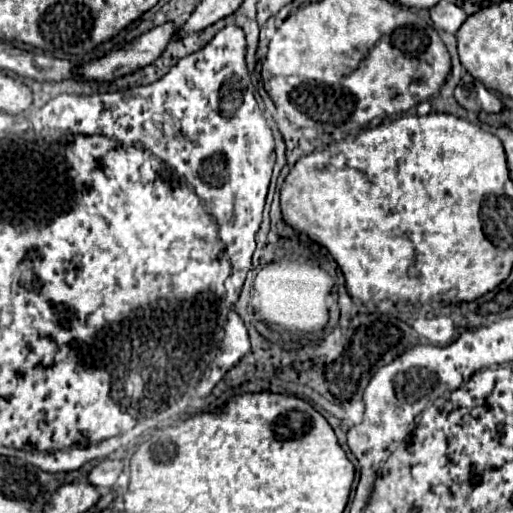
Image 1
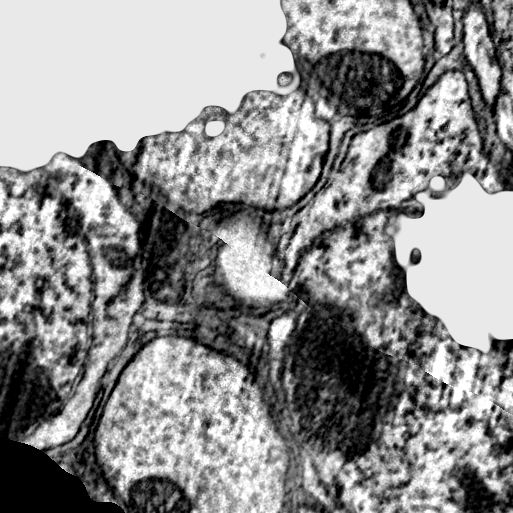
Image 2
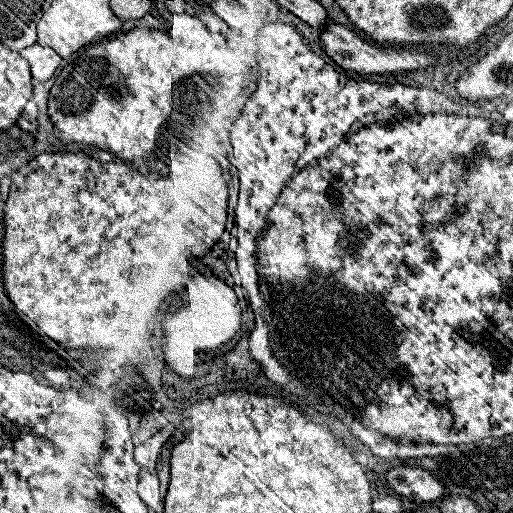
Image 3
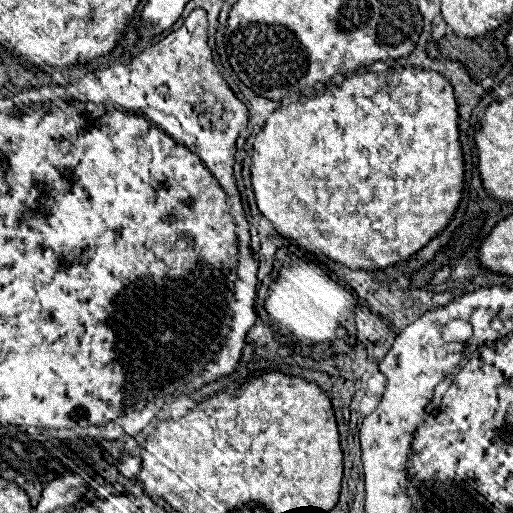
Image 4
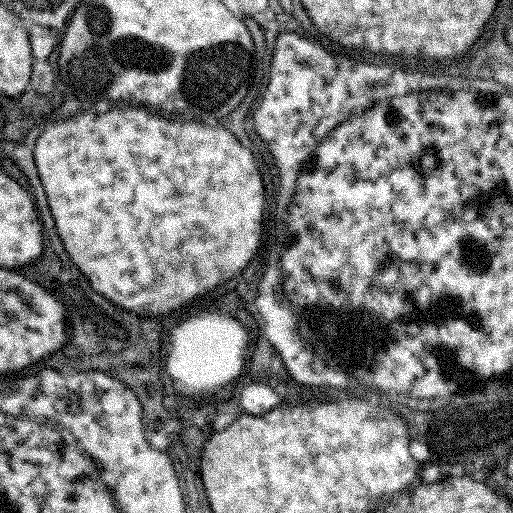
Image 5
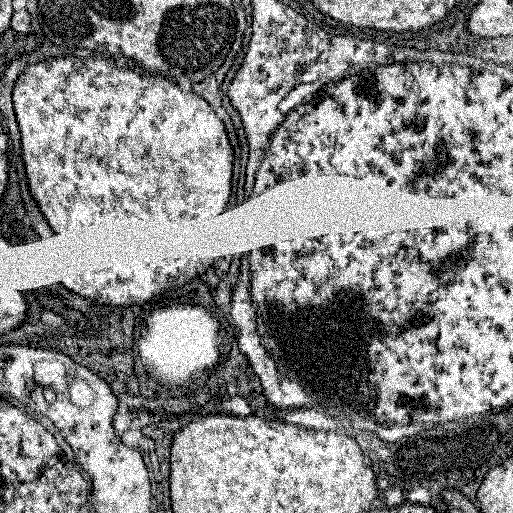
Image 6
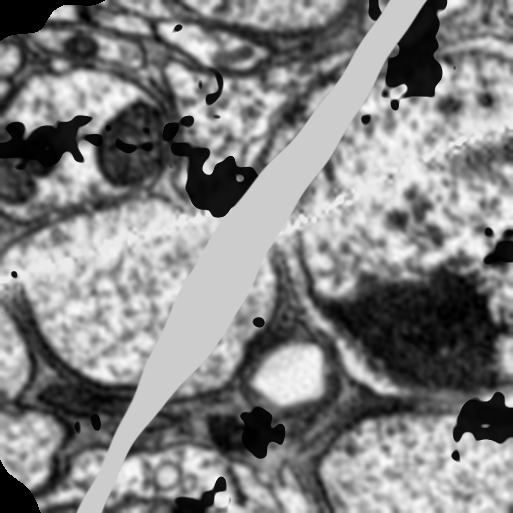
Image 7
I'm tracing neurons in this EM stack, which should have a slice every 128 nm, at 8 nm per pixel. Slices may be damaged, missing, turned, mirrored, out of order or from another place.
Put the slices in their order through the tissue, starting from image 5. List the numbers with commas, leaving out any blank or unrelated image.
5, 6, 4, 7, 3, 2, 1

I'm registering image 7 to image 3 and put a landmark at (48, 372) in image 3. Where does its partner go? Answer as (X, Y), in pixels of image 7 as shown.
(151, 437)

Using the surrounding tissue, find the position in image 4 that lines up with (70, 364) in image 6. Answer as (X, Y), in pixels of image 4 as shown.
(424, 325)

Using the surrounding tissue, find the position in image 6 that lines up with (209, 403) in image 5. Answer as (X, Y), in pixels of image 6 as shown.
(177, 406)

